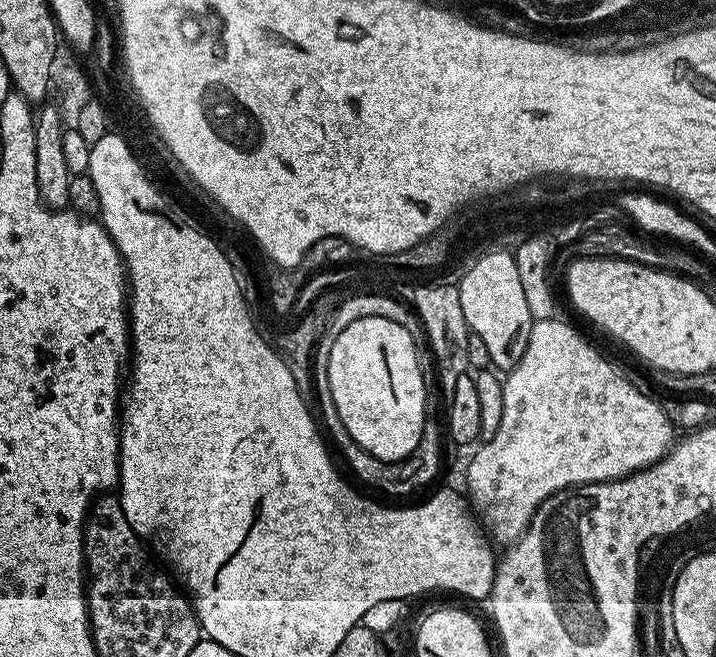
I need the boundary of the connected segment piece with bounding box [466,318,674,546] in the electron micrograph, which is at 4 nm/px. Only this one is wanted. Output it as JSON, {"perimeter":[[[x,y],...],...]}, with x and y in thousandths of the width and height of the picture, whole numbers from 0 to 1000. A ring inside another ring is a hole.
{"perimeter":[[[782,486],[744,492],[735,539],[729,539],[725,551],[703,574],[701,644],[696,647],[696,661],[675,671],[654,706],[651,760],[675,808],[694,830],[718,826],[737,804],[754,767],[775,749],[894,718],[919,705],[941,674],[941,648],[927,629],[926,613],[892,597],[846,543],[838,542],[835,531],[825,530]]]}

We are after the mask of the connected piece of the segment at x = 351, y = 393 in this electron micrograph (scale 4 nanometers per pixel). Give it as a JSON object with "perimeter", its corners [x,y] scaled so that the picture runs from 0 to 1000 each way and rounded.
{"perimeter":[[[513,481],[500,484],[500,490],[489,490],[489,496],[472,508],[461,533],[458,580],[472,636],[478,636],[478,648],[483,648],[489,667],[494,667],[508,688],[535,700],[564,700],[581,683],[587,662],[592,659],[595,592],[578,521],[570,504],[556,496],[556,490],[545,490],[545,484],[538,481]]]}

